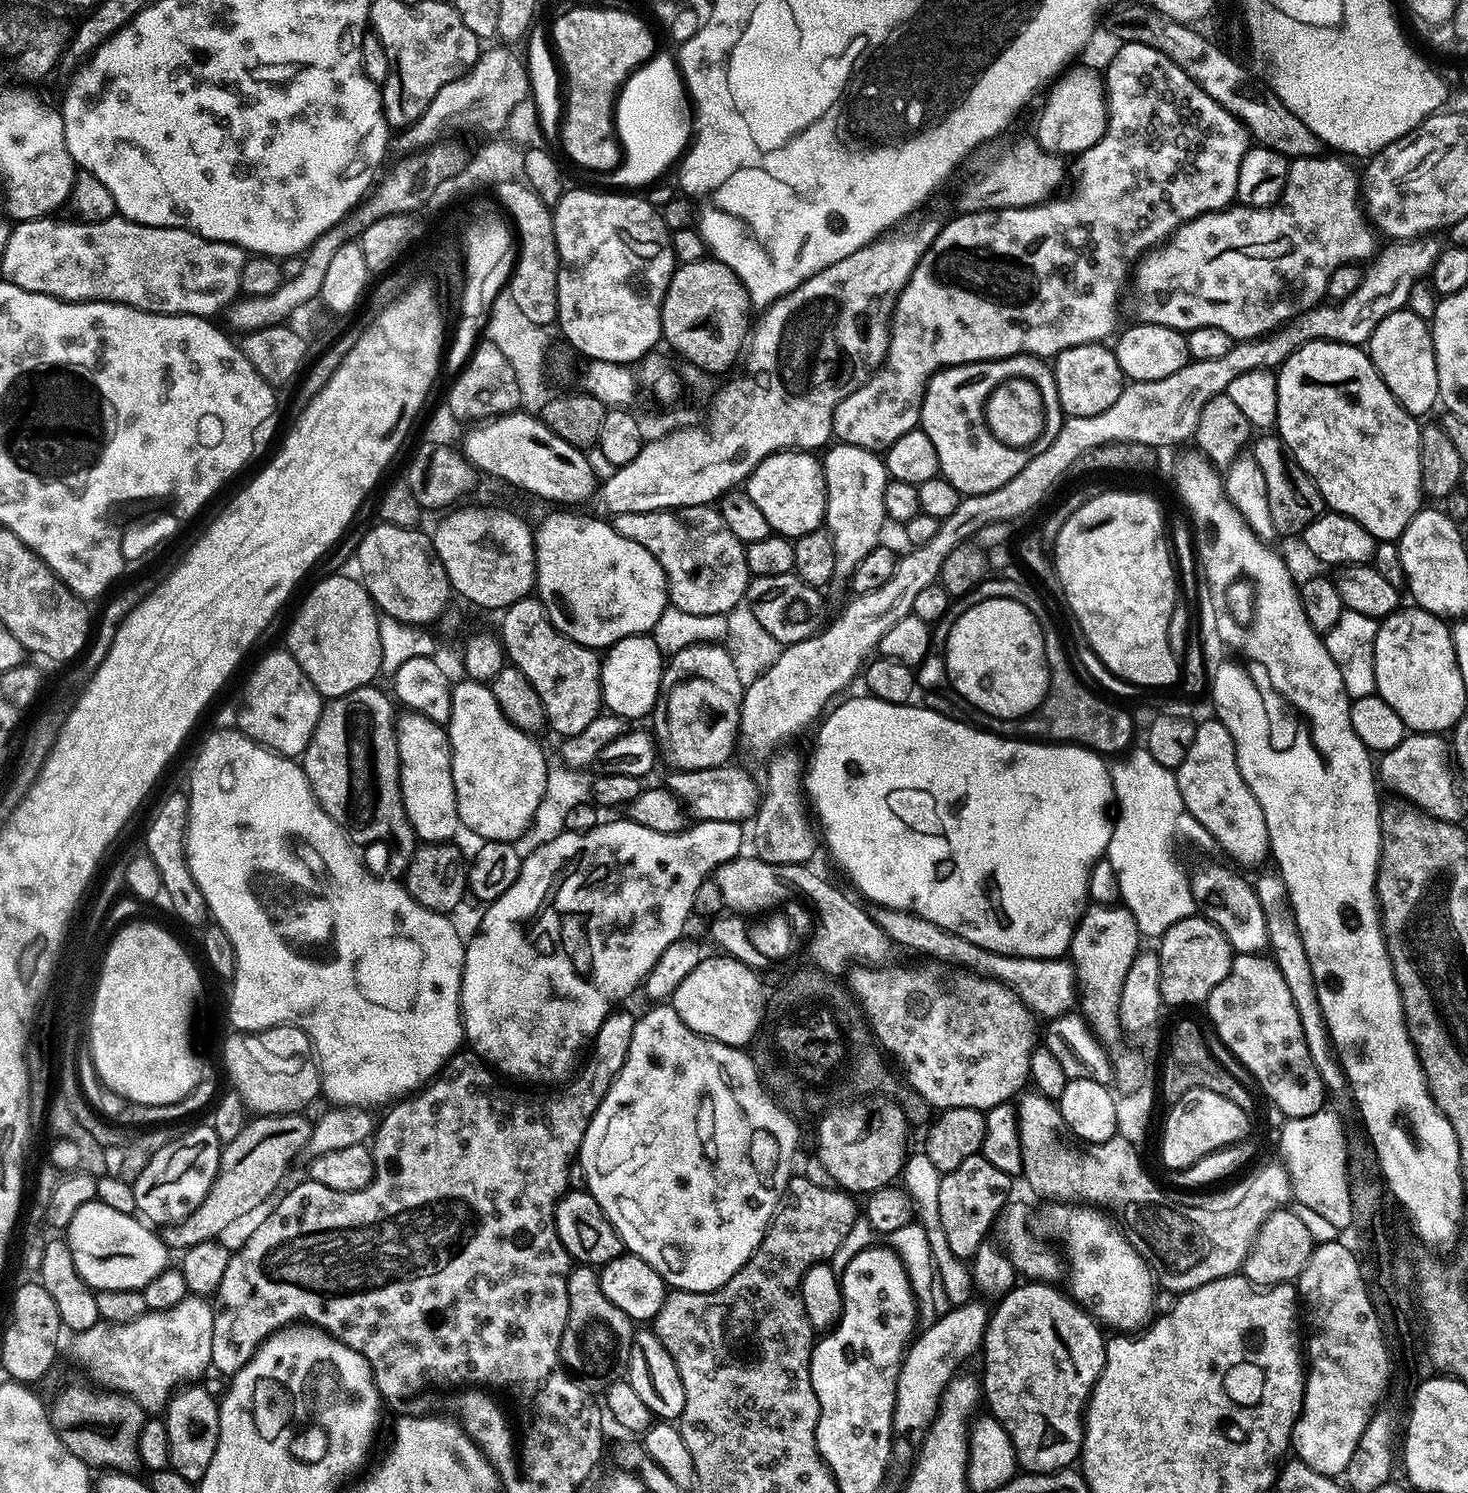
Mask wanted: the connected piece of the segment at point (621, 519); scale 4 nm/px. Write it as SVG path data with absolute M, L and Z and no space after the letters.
M715 507L618 514L614 517L614 527L618 534L622 534L622 538L630 538L630 542L646 546L646 550L650 550L650 554L658 558L658 566L662 566L668 579L668 598L671 607L686 611L688 614L723 616L745 599L750 579L744 553L746 545L728 529Z

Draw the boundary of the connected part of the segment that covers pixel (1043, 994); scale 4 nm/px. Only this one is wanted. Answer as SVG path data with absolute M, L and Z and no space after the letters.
M873 907L871 918L885 932L893 945L909 948L912 952L922 952L923 957L933 958L952 966L961 966L973 970L993 980L1000 980L1015 990L1018 998L1037 1017L1051 1018L1063 1016L1073 1011L1078 1000L1076 970L1067 959L1043 960L1042 958L1022 958L1021 956L1003 956L997 952L988 952L982 946L970 942L953 932L939 928L934 922L922 918L917 912L903 912L897 908Z

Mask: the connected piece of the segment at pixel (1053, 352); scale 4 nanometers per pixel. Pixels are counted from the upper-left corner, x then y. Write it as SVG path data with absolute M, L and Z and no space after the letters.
M1121 43L1119 47L1108 64L1108 72L1106 71L1108 128L1098 143L1075 157L1077 176L1072 200L1052 198L1043 204L1035 204L1032 208L997 208L995 212L965 212L957 215L957 220L941 227L926 254L922 254L918 266L914 266L906 286L896 300L896 308L890 317L888 352L884 356L884 363L858 390L842 398L842 402L838 402L838 406L832 411L832 435L839 443L871 450L886 450L898 438L902 438L902 434L919 425L920 407L924 401L928 379L944 368L953 368L955 364L974 364L977 360L1001 360L1007 356L1021 354L1055 358L1070 346L1107 341L1107 336L1113 335L1112 327L1116 324L1116 298L1120 294L1120 286L1127 274L1128 277L1130 274L1128 260L1135 261L1141 254L1167 240L1187 220L1204 216L1207 212L1223 212L1236 200L1238 166L1242 166L1242 158L1250 147L1248 129L1225 108L1218 106L1218 102L1214 102L1210 94L1203 92L1181 68L1174 66L1174 62L1166 58L1166 54L1141 44Z

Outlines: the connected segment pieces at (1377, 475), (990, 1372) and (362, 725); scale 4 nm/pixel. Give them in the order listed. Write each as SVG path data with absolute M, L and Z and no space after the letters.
M1312 340L1303 344L1290 358L1286 358L1276 372L1278 386L1278 410L1276 411L1275 431L1292 452L1292 456L1307 472L1308 477L1316 484L1322 494L1325 505L1333 512L1354 518L1378 542L1399 541L1406 526L1416 517L1422 507L1422 489L1420 486L1420 430L1421 421L1404 409L1394 398L1394 394L1386 386L1386 382L1378 374L1374 362L1363 347L1355 344L1339 344L1333 340Z
M1048 1282L1021 1283L999 1297L997 1304L1000 1305L996 1309L991 1309L982 1345L982 1396L986 1404L988 1400L987 1411L1006 1430L1016 1451L1017 1465L1025 1473L1058 1472L1060 1468L1075 1465L1084 1444L1083 1415L1088 1398L1102 1374L1105 1333L1071 1295L1064 1293L1063 1296Z
M368 694L337 696L329 699L321 707L318 726L306 746L302 757L304 779L312 787L312 795L320 804L320 809L340 828L343 828L349 841L356 846L387 842L391 847L388 872L393 877L403 877L418 841L416 831L410 826L408 815L400 793L400 760L395 756L395 739L388 738L384 748L388 756L376 756L376 740L372 737L372 700Z

